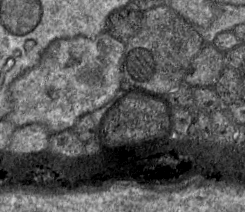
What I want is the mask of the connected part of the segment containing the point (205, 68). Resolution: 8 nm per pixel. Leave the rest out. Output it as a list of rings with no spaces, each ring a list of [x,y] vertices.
[[[212,43],[205,44],[192,60],[183,83],[192,88],[213,87],[224,67],[224,52]]]

